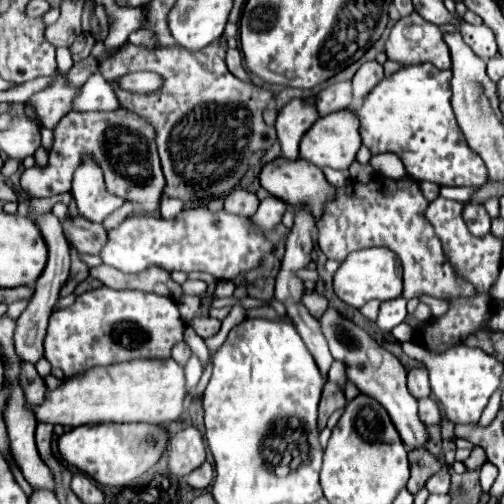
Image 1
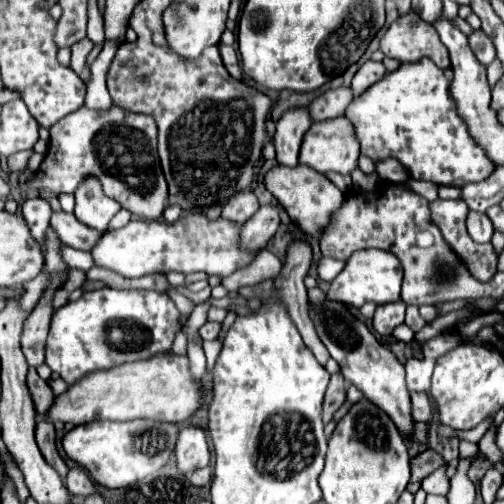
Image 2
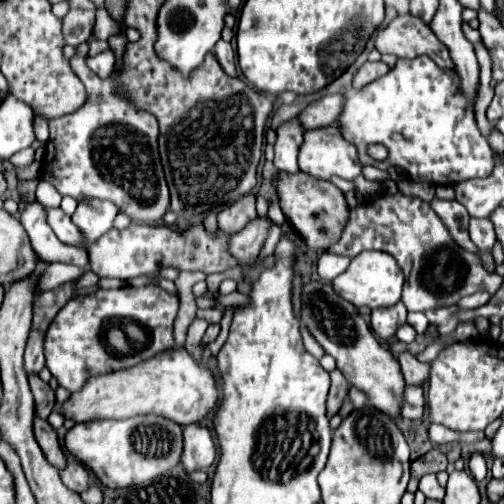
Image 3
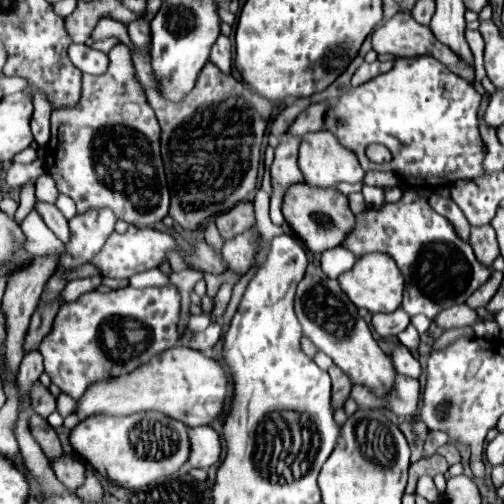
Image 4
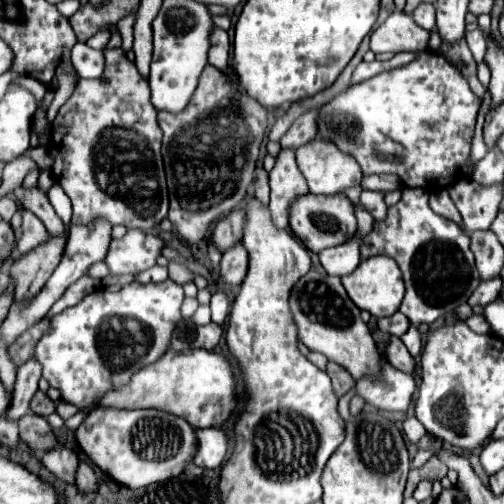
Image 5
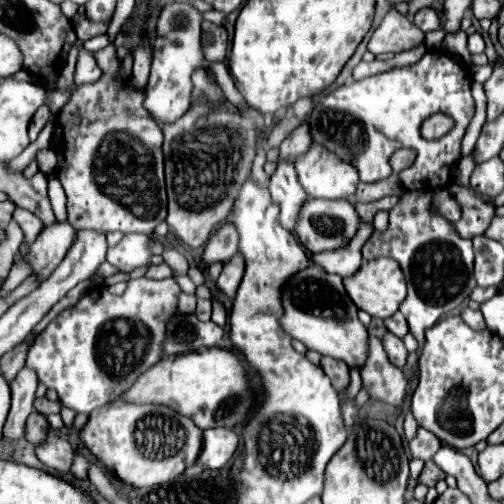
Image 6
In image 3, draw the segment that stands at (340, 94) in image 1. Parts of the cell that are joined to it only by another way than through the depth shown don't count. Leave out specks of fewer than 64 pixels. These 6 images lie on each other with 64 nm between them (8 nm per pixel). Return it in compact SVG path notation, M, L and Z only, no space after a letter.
M334 94L334 96L324 96L316 102L312 102L310 106L306 106L306 110L298 116L298 122L304 130L314 130L314 128L322 128L322 126L330 126L340 114L342 108L342 96Z

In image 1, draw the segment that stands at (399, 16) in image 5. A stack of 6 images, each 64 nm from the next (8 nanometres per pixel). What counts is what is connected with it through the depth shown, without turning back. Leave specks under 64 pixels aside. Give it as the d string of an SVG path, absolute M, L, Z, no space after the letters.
M416 12L392 26L386 40L386 56L404 66L430 62L440 70L450 68L450 52L440 28L424 22Z

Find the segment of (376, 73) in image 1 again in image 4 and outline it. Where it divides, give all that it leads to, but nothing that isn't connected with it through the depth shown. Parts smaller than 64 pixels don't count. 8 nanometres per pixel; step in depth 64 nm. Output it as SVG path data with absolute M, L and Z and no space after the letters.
M364 62L364 64L356 70L356 74L352 76L352 86L360 86L360 84L368 82L370 78L374 78L374 76L378 76L378 74L380 74L380 62L372 62L372 64Z

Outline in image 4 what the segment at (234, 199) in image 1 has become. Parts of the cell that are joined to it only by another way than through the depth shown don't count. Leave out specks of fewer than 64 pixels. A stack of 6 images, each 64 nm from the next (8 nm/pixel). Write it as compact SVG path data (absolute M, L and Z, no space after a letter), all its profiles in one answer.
M240 202L230 212L216 216L216 226L222 240L230 240L240 232L246 232L248 228L252 228L252 224L256 224L252 202Z

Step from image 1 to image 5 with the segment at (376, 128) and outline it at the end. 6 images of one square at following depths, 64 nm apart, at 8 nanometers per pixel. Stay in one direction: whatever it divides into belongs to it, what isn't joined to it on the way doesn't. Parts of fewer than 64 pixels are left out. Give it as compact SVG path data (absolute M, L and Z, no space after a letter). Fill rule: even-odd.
M422 52L418 58L406 66L382 72L360 84L352 84L344 92L336 94L318 110L318 136L330 140L350 154L362 168L364 176L372 174L398 174L408 188L432 188L430 192L448 188L454 182L454 174L462 170L470 156L470 142L474 136L476 116L480 110L480 100L468 88L468 80L460 68L452 66L444 56L436 52ZM380 154L390 154L402 158L402 162L386 162Z

